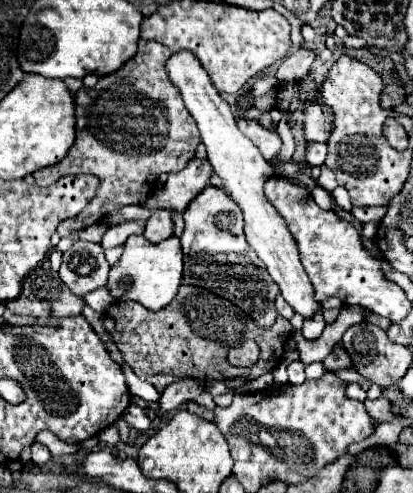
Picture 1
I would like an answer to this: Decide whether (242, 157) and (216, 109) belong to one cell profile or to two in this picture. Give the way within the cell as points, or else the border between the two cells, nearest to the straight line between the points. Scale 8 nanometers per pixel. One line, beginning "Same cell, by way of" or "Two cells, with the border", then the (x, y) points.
Same cell, by way of (224, 133)

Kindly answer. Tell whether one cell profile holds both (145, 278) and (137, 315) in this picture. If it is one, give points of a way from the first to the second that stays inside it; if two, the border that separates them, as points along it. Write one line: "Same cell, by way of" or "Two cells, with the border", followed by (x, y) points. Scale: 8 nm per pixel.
Two cells, with the border (114, 301), (133, 301), (141, 304), (148, 311), (155, 313), (166, 308), (167, 304), (171, 303), (182, 283)

